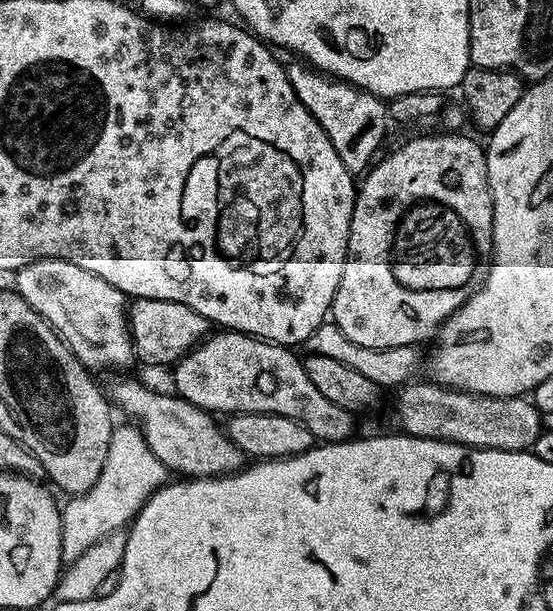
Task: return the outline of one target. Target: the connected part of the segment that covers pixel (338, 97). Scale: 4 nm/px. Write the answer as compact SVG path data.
M289 62L286 70L290 85L298 95L299 101L325 130L330 144L334 145L334 150L346 169L351 173L367 172L370 164L377 158L376 150L383 145L384 134L388 131L388 103L381 96L318 71L307 62L295 62Z

